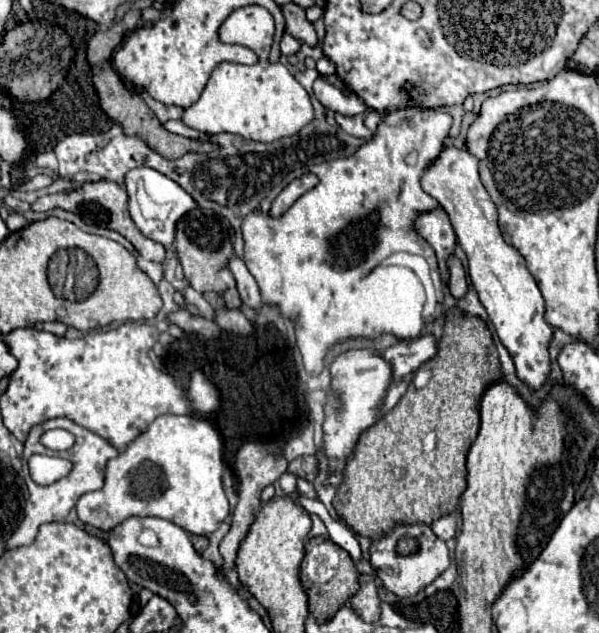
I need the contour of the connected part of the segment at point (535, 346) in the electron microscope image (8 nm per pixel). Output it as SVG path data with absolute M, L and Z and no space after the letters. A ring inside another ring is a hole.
M447 146L427 166L421 178L421 186L449 214L457 242L469 260L471 282L497 330L497 336L513 356L517 376L531 388L539 388L549 374L547 344L553 336L553 328L543 320L545 302L525 266L523 256L505 244L499 232L497 208L479 180L477 158L469 150Z

